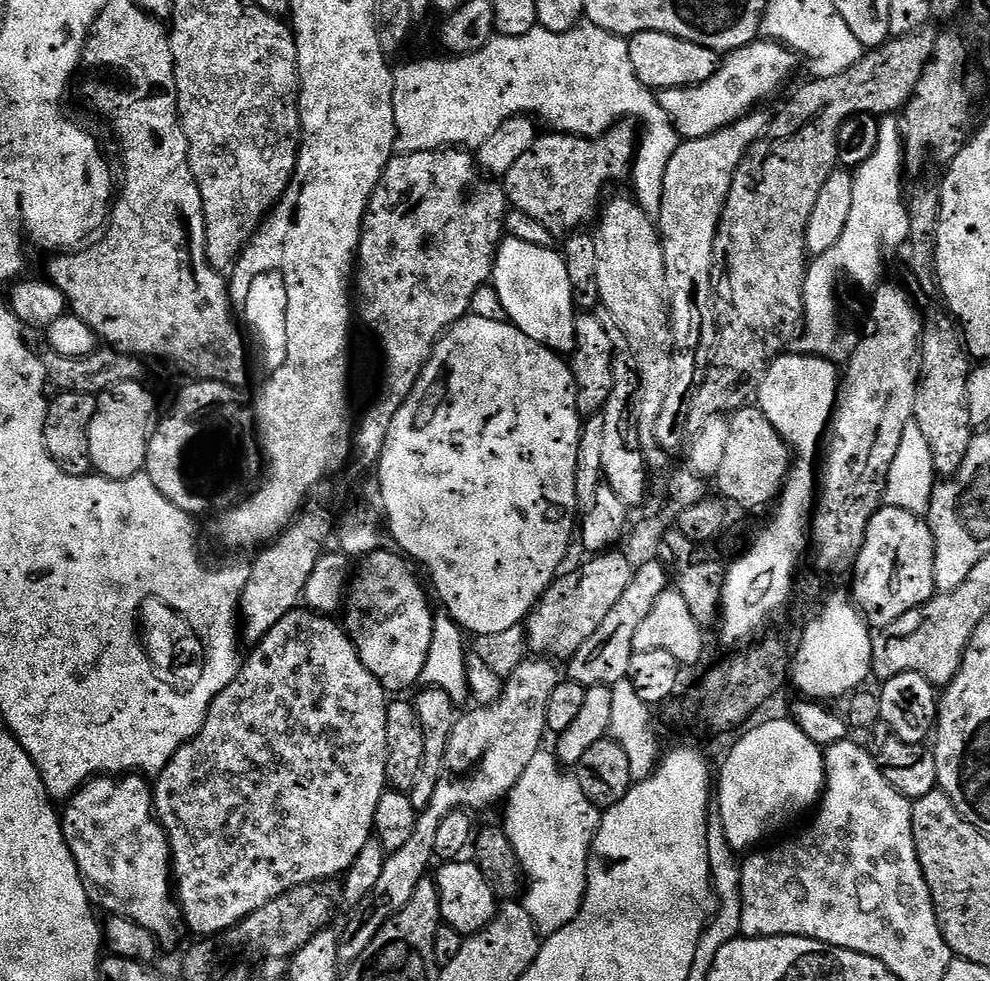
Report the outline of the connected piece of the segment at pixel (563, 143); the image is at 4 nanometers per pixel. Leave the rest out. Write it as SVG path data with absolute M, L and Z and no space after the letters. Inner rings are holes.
M621 122L612 125L603 136L595 138L548 135L552 136L537 135L530 150L526 150L526 154L510 166L502 178L502 187L515 211L530 214L530 218L542 222L542 226L551 228L553 233L568 234L579 229L576 228L579 224L591 225L597 219L602 204L600 191L607 180L620 180L631 173L638 147L638 132L631 123ZM583 188L584 204L580 201Z

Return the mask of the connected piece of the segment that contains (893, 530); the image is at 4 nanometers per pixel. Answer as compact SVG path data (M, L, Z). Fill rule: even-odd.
M881 506L874 514L874 518L870 518L864 545L857 554L854 565L854 572L864 570L868 574L866 574L864 582L858 582L858 592L850 592L850 596L853 601L862 600L864 602L859 609L864 614L872 614L872 617L867 621L873 629L879 630L890 626L890 622L902 618L902 614L906 614L932 599L936 592L936 583L934 582L935 553L934 538L925 517L915 516L906 510Z

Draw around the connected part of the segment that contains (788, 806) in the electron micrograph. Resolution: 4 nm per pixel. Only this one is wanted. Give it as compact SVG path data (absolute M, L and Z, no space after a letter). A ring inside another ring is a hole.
M791 719L768 720L757 728L752 728L732 749L724 760L720 772L718 768L718 815L726 830L726 838L733 850L748 848L752 850L763 836L780 828L791 816L799 812L815 809L821 796L824 795L824 752L806 736Z

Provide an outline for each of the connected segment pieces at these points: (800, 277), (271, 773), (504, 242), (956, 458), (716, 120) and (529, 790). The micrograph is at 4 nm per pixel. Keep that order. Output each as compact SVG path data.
M925 26L905 36L889 38L877 48L865 51L864 57L850 66L850 70L830 78L809 79L809 84L802 85L793 94L792 101L774 116L767 132L749 148L744 160L737 166L713 246L714 291L724 311L724 325L716 340L712 365L691 393L692 405L686 408L686 428L689 433L697 432L706 418L731 414L737 408L745 407L751 401L748 399L751 396L753 399L758 392L757 385L753 383L754 378L759 377L773 360L785 355L789 351L788 343L801 335L804 323L803 284L810 263L806 226L826 178L830 178L837 167L840 127L851 116L867 114L884 118L899 113L912 96L914 86L918 86L922 70L930 62L932 52L936 49L937 35L937 29Z
M304 606L297 608L295 612L286 614L286 618L282 618L282 622L278 622L278 626L274 626L270 630L270 634L266 634L266 638L262 638L262 642L249 651L252 652L249 656L247 653L246 659L240 665L239 674L234 678L234 682L230 682L230 686L226 686L226 690L222 690L222 694L218 694L214 698L214 702L208 707L208 717L200 733L193 740L180 747L174 754L174 758L170 758L167 766L155 777L154 811L156 819L159 820L162 827L164 827L164 832L168 835L168 849L172 852L174 896L179 903L180 915L187 931L189 928L196 935L196 938L212 938L208 936L216 936L219 932L220 935L227 933L229 928L236 927L247 916L254 914L254 910L262 910L262 906L266 906L266 902L274 902L274 898L286 894L294 886L314 884L317 880L331 880L343 877L347 873L348 867L354 862L354 858L358 858L362 846L366 846L366 842L373 839L374 814L378 810L378 798L382 798L388 784L388 779L386 778L386 710L390 700L384 691L384 687L378 682L378 678L374 678L374 674L370 674L370 670L366 670L366 666L362 666L362 658L358 654L356 647L352 645L352 640L348 637L347 631L337 621L336 625L332 620L335 619L331 615L311 611Z
M501 239L490 283L498 290L502 306L506 306L508 320L522 330L522 334L561 354L571 353L576 347L575 319L578 309L572 298L566 262L555 247L543 248L521 240Z
M941 312L929 315L924 321L924 336L920 340L920 383L916 386L912 414L918 430L922 430L926 442L930 442L937 473L947 478L962 466L966 450L970 450L974 425L968 405L970 360L955 319Z
M758 38L754 43L742 46L727 53L719 61L717 69L710 78L701 84L686 88L665 88L658 99L662 110L672 120L676 132L684 140L706 138L736 120L741 120L753 111L763 100L768 100L788 79L796 68L797 53L775 40Z
M551 751L534 754L503 805L502 827L526 877L522 903L544 938L562 930L580 912L588 889L588 856L602 815L582 794L575 775L563 771L567 772Z

